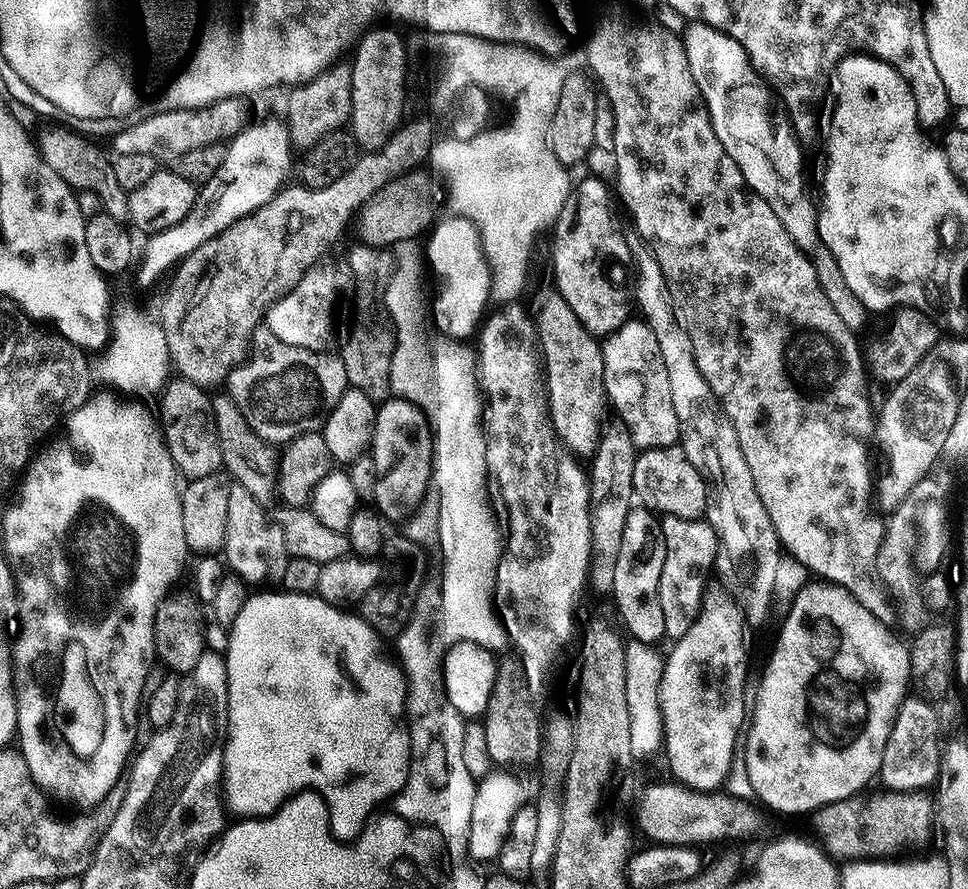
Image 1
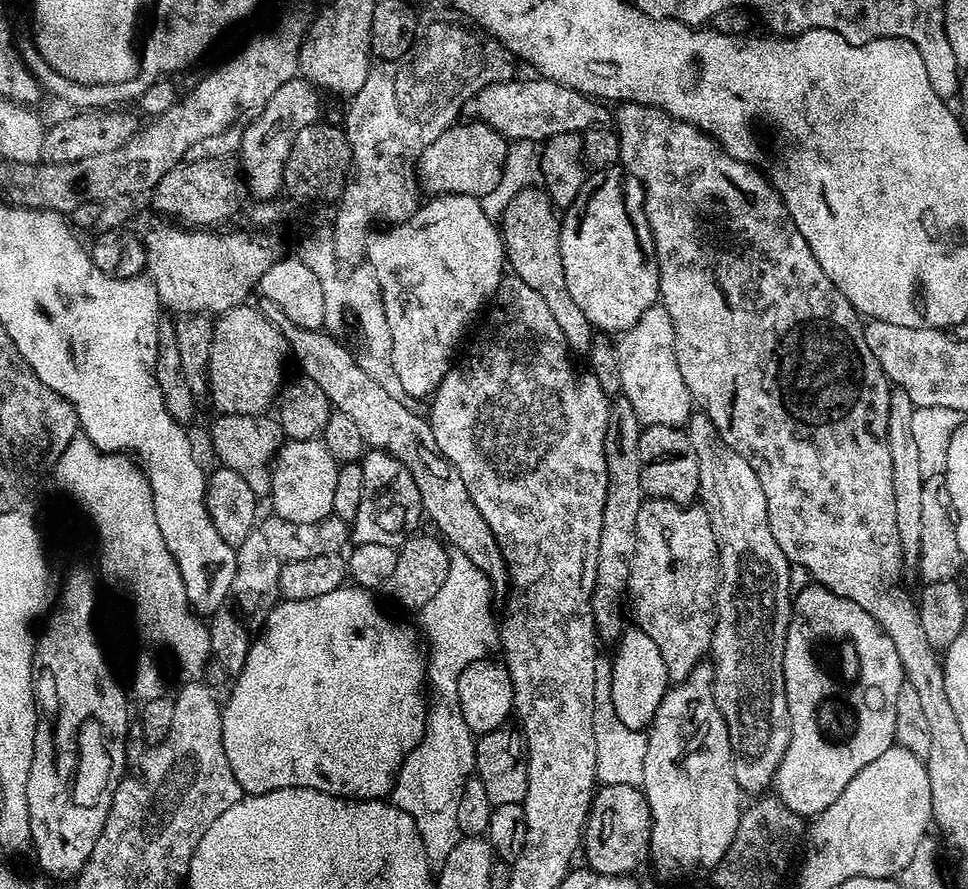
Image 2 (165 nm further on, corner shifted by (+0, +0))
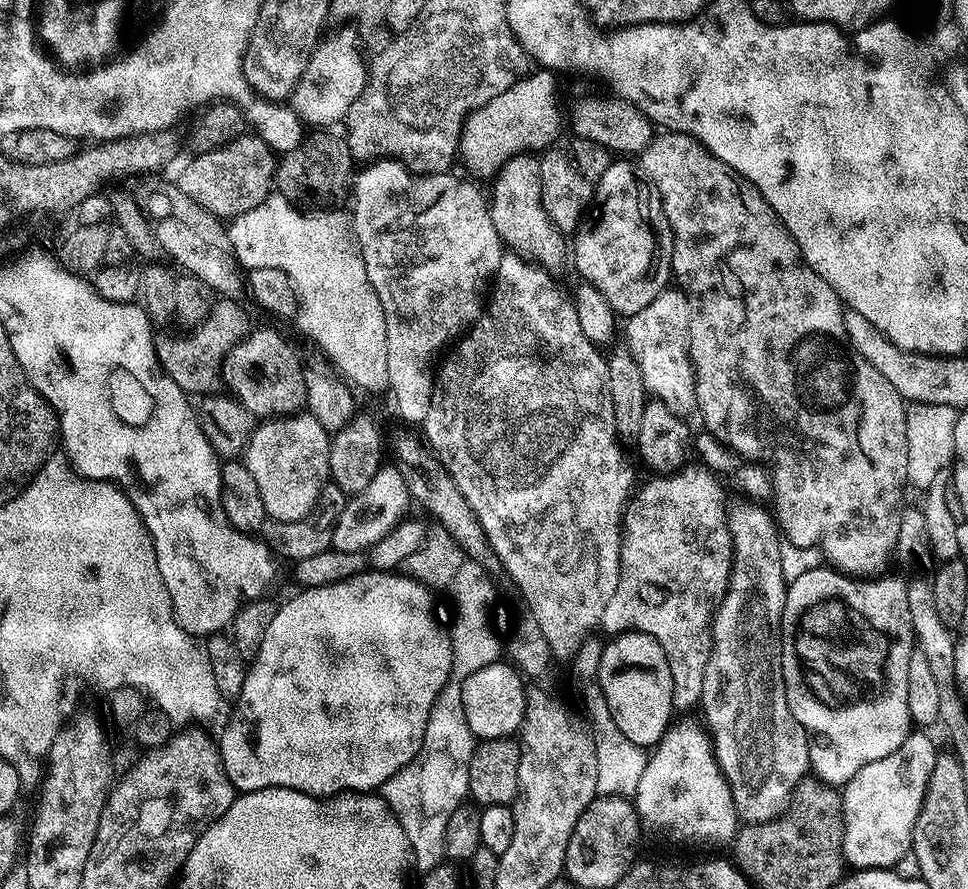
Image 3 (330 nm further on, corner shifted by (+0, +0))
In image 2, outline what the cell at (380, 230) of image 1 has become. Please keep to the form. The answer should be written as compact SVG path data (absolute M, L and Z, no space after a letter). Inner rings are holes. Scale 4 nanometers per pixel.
M457 122L442 138L436 138L418 161L418 180L426 191L436 196L491 196L502 182L509 141L490 125L479 122Z

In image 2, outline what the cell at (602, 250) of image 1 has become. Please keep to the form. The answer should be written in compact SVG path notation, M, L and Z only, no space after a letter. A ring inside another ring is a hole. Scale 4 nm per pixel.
M623 167L595 169L578 190L578 198L563 209L560 221L566 290L593 329L604 334L628 332L660 299L658 262L644 257L636 224L624 205L624 180Z

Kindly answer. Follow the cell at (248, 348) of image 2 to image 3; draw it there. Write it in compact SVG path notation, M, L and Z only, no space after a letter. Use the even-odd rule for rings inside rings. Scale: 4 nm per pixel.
M240 304L234 305L232 312L217 307L208 315L206 324L204 327L210 326L212 329L204 328L193 336L167 336L160 331L154 336L158 362L164 367L166 374L170 374L170 378L174 378L174 382L178 382L178 386L189 394L208 394L213 391L212 383L217 383L222 357L250 330L248 316Z

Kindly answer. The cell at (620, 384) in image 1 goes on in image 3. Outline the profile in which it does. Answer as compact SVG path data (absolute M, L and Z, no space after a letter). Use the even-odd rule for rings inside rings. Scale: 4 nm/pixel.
M665 290L658 294L658 298L654 298L654 302L650 302L650 306L646 306L646 310L638 310L638 314L634 314L633 316L627 317L626 324L628 326L623 327L622 334L626 337L626 343L628 349L632 351L634 354L634 362L638 362L638 370L642 370L642 382L647 386L649 393L655 399L661 400L663 404L673 412L674 415L679 416L681 418L688 418L688 415L695 413L697 411L696 407L696 369L692 366L692 359L688 356L688 327L690 326L690 310L688 309L688 298L684 295L683 292L679 290Z

